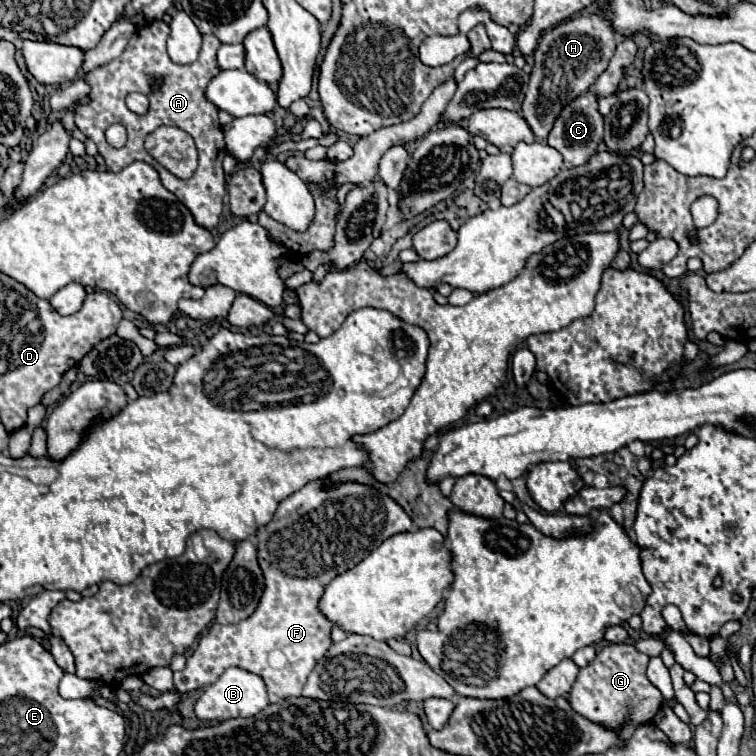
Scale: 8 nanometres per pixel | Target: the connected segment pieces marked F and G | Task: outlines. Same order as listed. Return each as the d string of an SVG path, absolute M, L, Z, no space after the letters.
M327 479L313 481L305 485L301 491L293 493L285 501L279 503L273 519L257 531L259 539L259 565L265 575L265 591L259 601L259 607L255 613L235 625L219 625L213 623L209 631L199 639L197 649L193 655L187 657L187 667L179 673L175 673L175 689L181 693L207 687L215 683L221 673L227 667L241 667L245 671L251 671L259 675L267 691L271 695L277 695L281 699L287 697L301 697L301 687L305 685L305 679L309 677L309 671L317 665L317 661L325 655L325 651L331 647L331 627L333 623L321 615L317 609L317 601L323 595L325 585L337 577L339 573L351 569L357 561L365 559L373 549L377 549L385 539L413 531L413 523L407 517L407 513L387 495L381 495L373 487L357 485L357 483L345 483L329 489L321 489Z
M609 643L597 653L593 663L579 671L577 681L569 691L569 703L579 715L605 729L617 731L619 747L631 739L639 725L651 723L665 701L661 691L645 675L647 663L649 657L637 651L635 645Z

